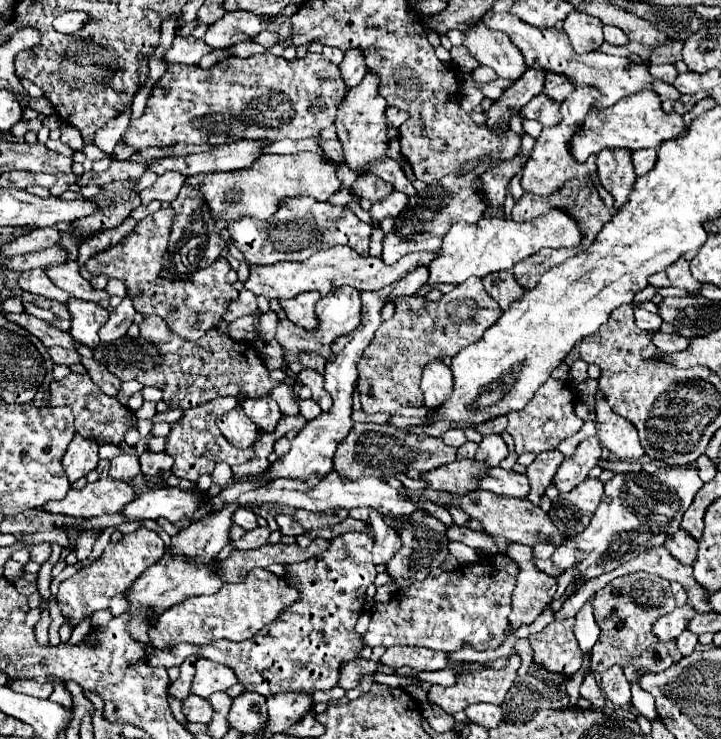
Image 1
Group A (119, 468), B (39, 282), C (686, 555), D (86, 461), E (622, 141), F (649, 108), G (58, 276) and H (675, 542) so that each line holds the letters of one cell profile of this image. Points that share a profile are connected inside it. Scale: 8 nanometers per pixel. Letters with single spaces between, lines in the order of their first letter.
A
B
C H
D
E F
G

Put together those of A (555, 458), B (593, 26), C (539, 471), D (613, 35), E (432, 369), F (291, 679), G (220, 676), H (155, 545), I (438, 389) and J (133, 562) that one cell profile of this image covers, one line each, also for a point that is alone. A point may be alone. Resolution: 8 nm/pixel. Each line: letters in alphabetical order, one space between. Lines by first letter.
A C
B
D
E I
F
G
H J

